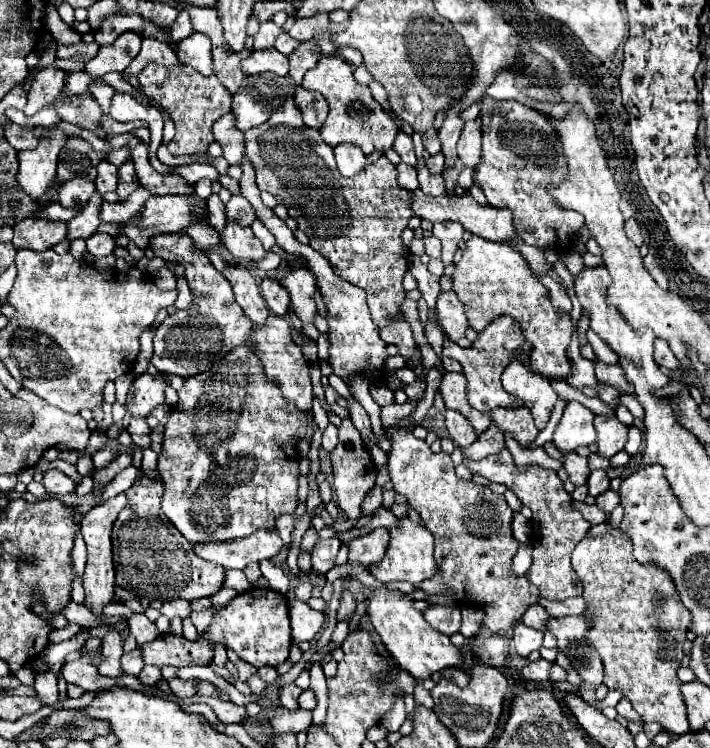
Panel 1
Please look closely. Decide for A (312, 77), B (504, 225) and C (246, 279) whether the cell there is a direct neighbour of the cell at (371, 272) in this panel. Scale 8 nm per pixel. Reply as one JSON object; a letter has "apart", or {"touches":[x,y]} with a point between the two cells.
{"A":{"touches":[323,139]},"B":{"touches":[411,203]},"C":"apart"}

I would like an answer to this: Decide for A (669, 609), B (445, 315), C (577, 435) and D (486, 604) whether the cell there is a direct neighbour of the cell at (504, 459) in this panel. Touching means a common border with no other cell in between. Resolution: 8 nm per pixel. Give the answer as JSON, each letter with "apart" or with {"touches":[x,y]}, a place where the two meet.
{"A":{"touches":[573,566]},"B":"apart","C":"apart","D":{"touches":[533,584]}}

